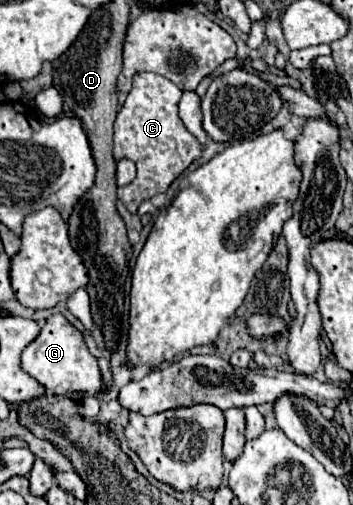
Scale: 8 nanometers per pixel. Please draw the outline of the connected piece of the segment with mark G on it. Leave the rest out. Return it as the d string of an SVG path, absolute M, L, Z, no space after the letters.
M52 315L40 335L22 351L22 369L44 387L46 395L62 395L80 403L82 397L96 397L102 391L98 359L88 351L82 333L64 315Z

